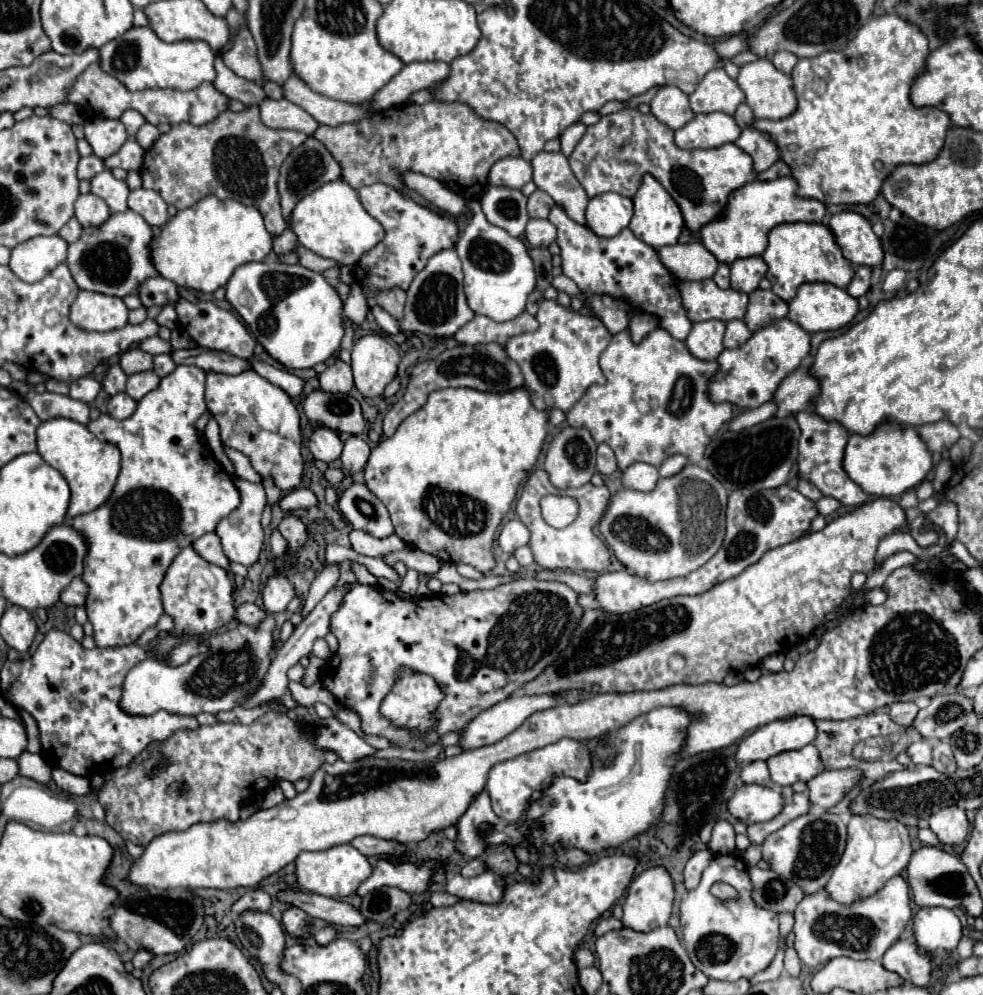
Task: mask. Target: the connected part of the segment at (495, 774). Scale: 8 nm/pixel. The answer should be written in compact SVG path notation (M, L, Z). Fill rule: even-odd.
M560 740L556 744L544 746L544 748L538 748L534 752L528 752L528 754L522 754L518 758L496 764L490 770L486 790L490 794L492 808L494 808L498 818L502 818L506 822L522 822L526 816L526 808L530 804L530 796L536 790L544 792L552 784L552 780L556 776L562 776L562 774L572 776L580 782L586 782L590 770L592 770L592 762L590 762L588 748L576 740Z

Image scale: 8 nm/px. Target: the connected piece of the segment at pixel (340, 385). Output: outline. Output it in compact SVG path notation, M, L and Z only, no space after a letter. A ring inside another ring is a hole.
M338 360L334 366L328 366L320 376L320 388L330 394L348 394L354 386L352 370L348 364Z

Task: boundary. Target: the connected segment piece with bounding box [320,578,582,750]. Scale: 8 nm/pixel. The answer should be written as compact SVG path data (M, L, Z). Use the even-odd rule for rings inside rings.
M520 578L492 590L458 592L453 596L435 595L426 598L400 598L396 592L388 592L380 586L354 584L344 596L342 606L332 614L330 632L338 638L338 650L330 656L322 668L320 682L334 694L340 706L360 714L362 730L374 736L386 736L402 748L424 750L424 744L436 744L442 734L462 730L482 710L498 702L498 690L510 686L522 686L534 680L558 654L566 648L572 630L582 618L576 592L560 582L542 582L536 578ZM402 668L428 674L444 690L444 700L436 708L436 726L428 734L414 736L404 726L392 726L388 718L380 714L380 702L394 686L396 674Z

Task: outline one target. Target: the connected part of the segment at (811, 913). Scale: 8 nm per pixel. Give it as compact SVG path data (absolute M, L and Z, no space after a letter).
M902 876L888 880L874 896L858 904L844 906L828 898L824 890L808 894L796 908L796 952L806 966L820 966L832 958L848 956L854 960L880 960L884 952L900 938L906 922L912 918L910 890Z

